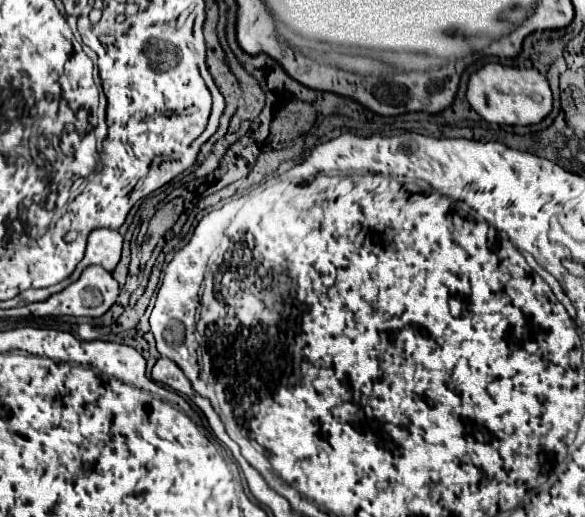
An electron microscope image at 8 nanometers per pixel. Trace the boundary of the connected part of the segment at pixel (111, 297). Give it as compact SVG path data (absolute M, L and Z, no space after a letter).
M87 266L83 270L81 278L77 282L69 284L63 292L53 294L45 302L33 302L33 304L17 308L17 318L23 318L23 316L89 316L89 318L97 318L97 316L103 316L117 302L117 296L119 296L119 284L113 278L113 274L105 272L105 268L101 268L101 266Z

